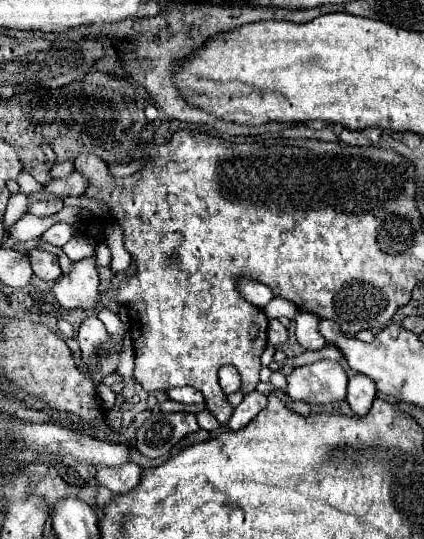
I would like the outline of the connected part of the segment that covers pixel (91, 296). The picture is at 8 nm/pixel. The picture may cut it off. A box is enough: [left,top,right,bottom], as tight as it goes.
[52,257,100,311]

